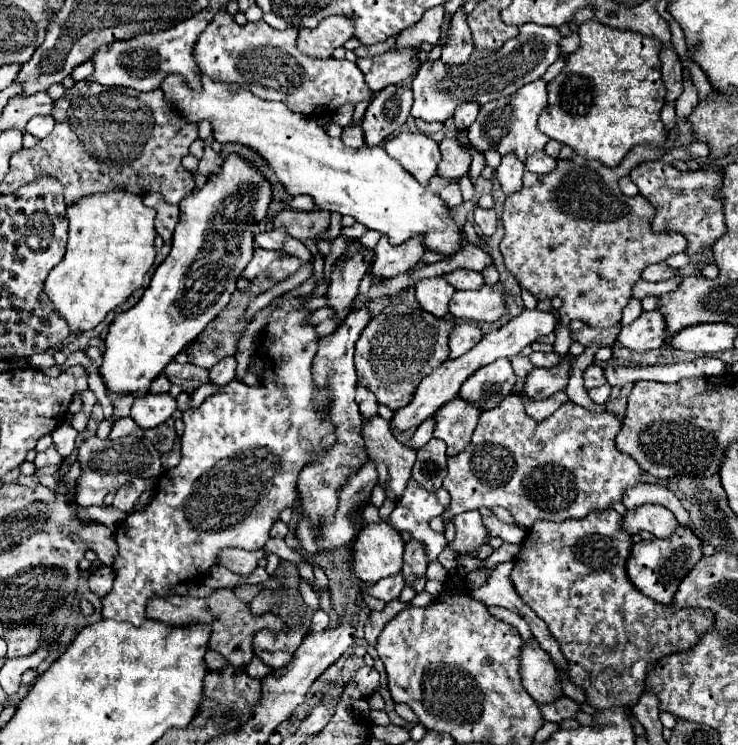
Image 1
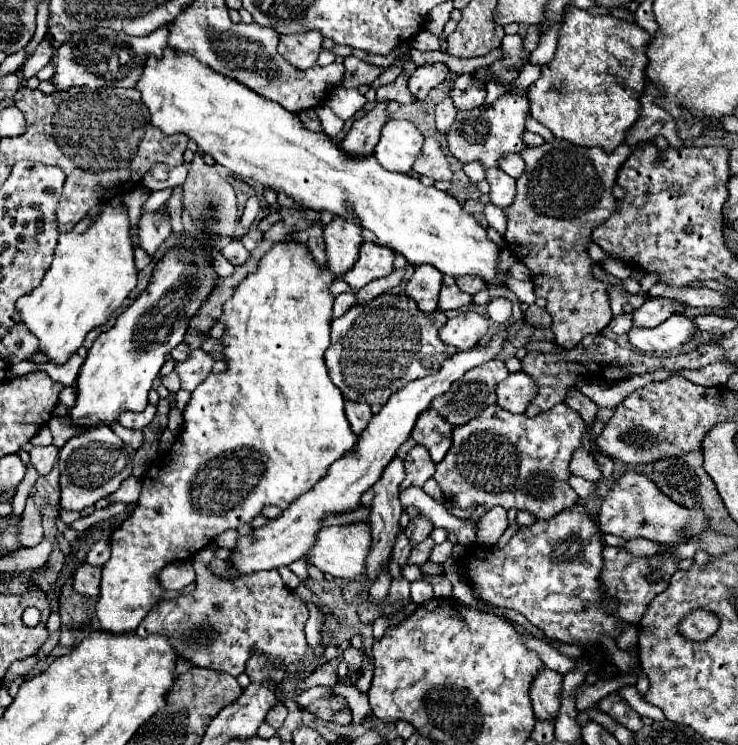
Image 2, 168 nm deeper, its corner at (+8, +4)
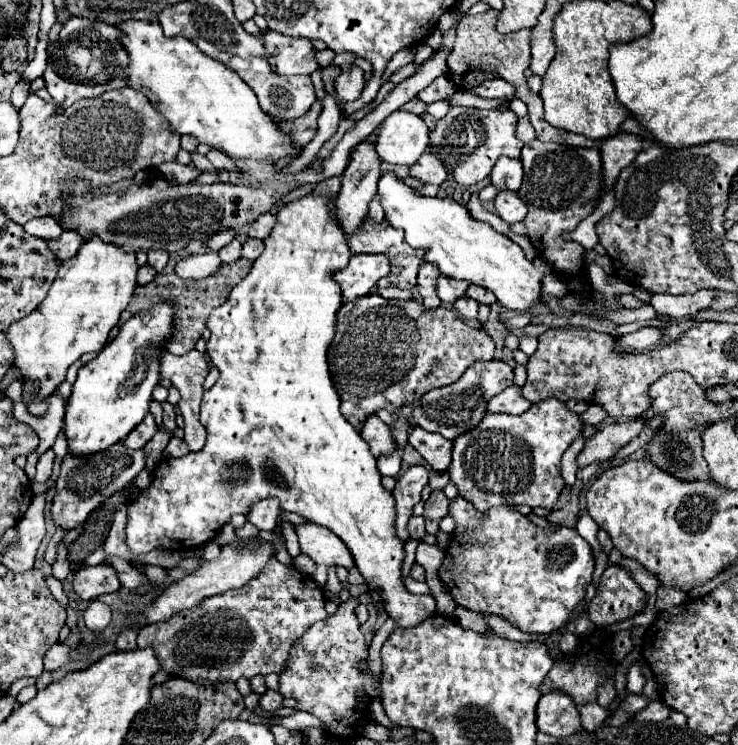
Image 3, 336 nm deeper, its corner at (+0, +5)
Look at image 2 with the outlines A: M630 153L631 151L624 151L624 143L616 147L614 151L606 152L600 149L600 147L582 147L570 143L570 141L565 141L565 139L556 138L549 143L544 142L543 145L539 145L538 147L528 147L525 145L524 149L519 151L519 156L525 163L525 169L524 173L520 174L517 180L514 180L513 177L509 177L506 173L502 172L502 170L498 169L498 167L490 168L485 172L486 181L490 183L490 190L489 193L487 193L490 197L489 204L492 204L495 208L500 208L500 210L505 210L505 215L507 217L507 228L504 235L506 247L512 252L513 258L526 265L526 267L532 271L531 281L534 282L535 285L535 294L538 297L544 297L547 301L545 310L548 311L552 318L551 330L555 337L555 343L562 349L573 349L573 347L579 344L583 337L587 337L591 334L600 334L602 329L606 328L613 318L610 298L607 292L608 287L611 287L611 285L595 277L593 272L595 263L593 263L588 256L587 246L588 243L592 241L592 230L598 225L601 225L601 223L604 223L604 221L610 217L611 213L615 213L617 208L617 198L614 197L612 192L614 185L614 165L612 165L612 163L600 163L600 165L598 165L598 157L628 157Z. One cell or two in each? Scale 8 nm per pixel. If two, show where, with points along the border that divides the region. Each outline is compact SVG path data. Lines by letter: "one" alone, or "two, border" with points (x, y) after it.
A: two, border (516, 180), (514, 199), (505, 210)

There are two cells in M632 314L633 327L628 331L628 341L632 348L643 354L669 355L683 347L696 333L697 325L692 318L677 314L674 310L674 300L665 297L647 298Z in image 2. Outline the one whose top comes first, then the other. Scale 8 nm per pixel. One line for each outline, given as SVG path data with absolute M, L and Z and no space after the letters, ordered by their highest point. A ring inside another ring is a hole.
M665 297L647 298L632 314L633 327L656 328L660 323L676 314L674 300Z
M674 314L656 328L632 327L628 341L632 348L643 354L669 355L683 347L696 333L692 318Z

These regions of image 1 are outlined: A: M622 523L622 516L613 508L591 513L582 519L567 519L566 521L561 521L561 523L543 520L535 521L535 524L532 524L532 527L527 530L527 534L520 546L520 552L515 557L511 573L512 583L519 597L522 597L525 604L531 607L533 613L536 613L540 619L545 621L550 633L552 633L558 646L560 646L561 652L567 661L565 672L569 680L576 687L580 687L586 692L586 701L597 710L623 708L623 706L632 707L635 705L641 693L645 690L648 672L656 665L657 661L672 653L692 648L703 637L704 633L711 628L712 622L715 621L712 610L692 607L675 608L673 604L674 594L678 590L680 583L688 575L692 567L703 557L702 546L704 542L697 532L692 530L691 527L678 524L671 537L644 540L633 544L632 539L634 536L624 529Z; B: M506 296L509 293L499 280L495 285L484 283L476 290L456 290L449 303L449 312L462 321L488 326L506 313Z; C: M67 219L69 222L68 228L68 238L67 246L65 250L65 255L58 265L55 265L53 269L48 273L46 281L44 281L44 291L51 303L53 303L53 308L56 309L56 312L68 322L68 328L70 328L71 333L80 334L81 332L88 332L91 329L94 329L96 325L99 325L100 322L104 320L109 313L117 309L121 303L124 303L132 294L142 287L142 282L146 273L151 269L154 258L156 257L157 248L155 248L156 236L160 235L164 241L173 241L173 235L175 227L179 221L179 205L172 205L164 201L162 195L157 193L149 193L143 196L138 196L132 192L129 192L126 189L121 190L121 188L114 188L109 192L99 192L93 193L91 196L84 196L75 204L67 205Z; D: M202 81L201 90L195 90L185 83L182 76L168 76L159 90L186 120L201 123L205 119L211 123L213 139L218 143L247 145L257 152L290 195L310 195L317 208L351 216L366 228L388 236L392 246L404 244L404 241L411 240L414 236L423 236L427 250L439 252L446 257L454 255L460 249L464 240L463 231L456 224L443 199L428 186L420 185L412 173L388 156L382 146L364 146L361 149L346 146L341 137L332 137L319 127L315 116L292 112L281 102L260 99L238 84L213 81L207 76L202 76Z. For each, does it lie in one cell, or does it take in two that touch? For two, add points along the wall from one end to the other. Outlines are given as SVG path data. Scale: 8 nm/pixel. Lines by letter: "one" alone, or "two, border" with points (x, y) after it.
A: two, border (633, 544), (625, 564), (625, 571), (629, 580), (654, 600), (661, 603), (672, 603)
B: one
C: two, border (143, 196), (142, 200), (155, 210), (154, 225), (157, 234)
D: one

